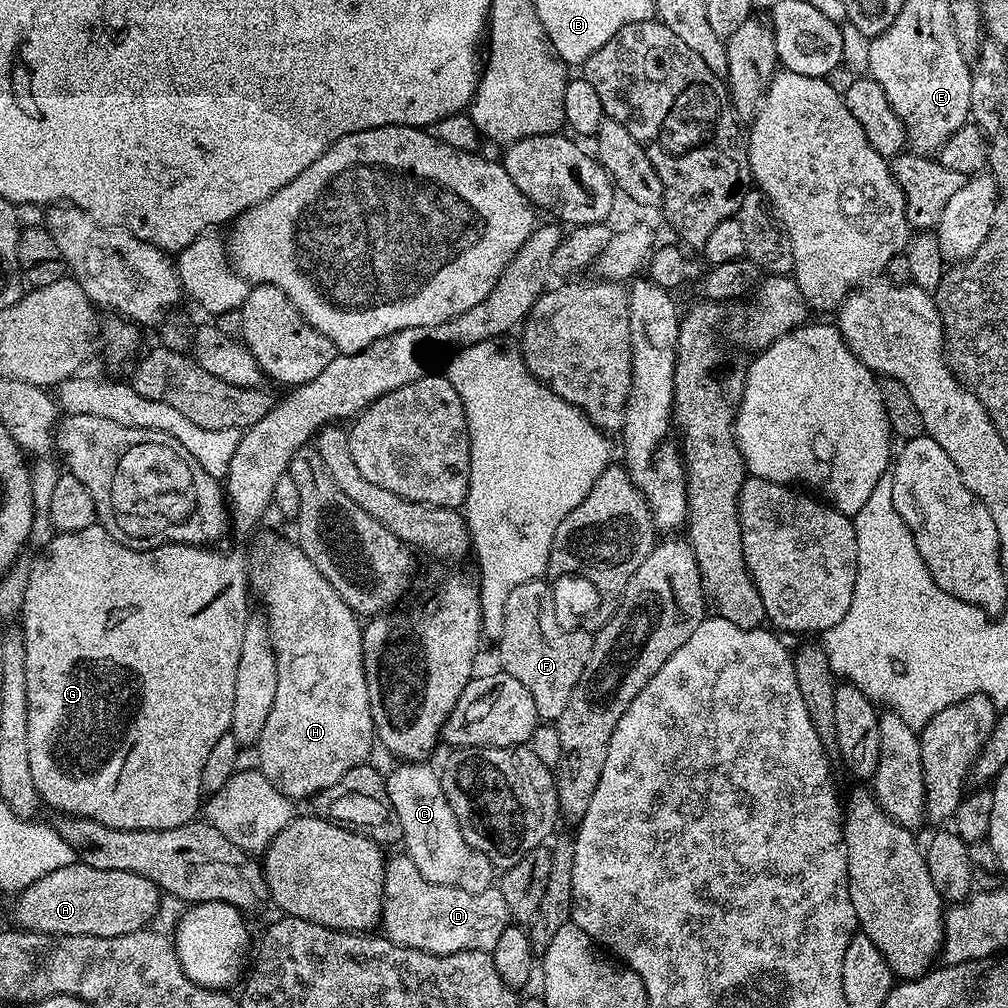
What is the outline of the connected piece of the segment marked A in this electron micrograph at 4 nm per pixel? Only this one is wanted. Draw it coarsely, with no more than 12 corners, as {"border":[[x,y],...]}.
{"border":[[83,862],[19,889],[15,927],[47,936],[143,932],[150,878]]}

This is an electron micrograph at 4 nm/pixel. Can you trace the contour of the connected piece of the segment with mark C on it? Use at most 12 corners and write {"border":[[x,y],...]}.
{"border":[[437,769],[386,776],[403,851],[426,882],[493,887],[494,865],[466,842]]}

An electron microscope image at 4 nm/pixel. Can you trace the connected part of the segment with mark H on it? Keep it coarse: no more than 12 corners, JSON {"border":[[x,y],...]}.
{"border":[[295,543],[251,561],[277,686],[258,768],[296,802],[374,748],[364,631]]}

